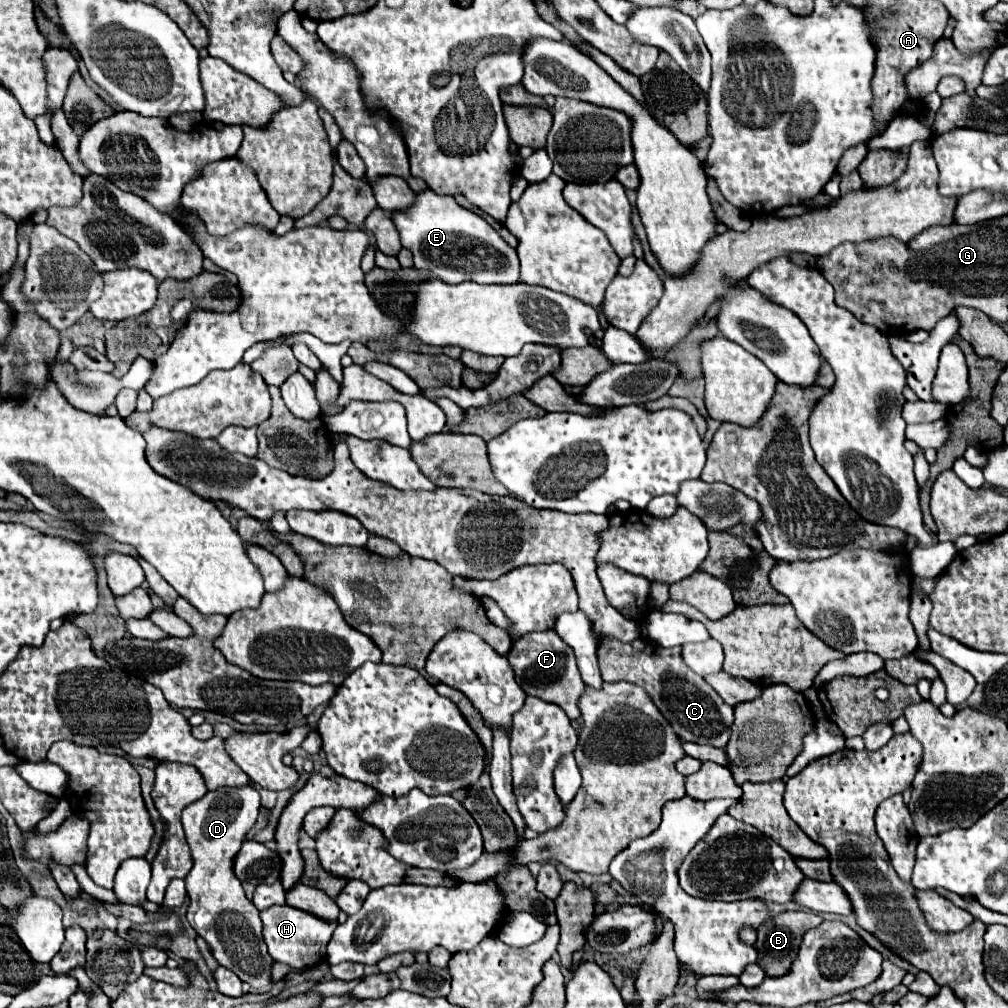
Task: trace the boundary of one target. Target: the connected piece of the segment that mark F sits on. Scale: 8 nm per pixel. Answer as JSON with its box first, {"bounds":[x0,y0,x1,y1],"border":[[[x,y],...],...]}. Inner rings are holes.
{"bounds":[507,630,585,720],"border":[[[555,630],[527,634],[527,636],[519,638],[519,642],[513,642],[511,652],[507,654],[507,660],[515,672],[519,686],[527,694],[561,706],[571,720],[577,720],[581,716],[579,698],[585,690],[585,684],[579,676],[577,658],[575,658],[573,648],[567,646]]]}

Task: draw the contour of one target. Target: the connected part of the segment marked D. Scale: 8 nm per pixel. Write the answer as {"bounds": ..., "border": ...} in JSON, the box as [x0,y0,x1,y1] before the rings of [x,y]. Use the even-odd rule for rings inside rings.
{"bounds":[181,784,273,988],"border":[[[253,784],[239,788],[217,788],[203,798],[191,802],[181,816],[187,844],[193,856],[193,868],[185,878],[191,904],[187,908],[187,920],[201,938],[207,940],[217,962],[233,970],[251,988],[263,988],[269,980],[269,968],[273,964],[267,954],[267,946],[261,936],[259,910],[245,898],[241,880],[233,872],[235,856],[241,850],[247,832],[257,824],[261,808],[261,796]],[[199,912],[213,916],[213,922],[199,922]]]}

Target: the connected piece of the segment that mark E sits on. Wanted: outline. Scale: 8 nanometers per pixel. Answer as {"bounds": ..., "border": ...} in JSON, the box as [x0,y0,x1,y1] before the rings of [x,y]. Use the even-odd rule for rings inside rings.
{"bounds":[391,188,519,284],"border":[[[425,188],[417,192],[411,208],[403,208],[391,214],[391,220],[401,236],[403,248],[413,252],[415,268],[431,270],[439,280],[447,284],[459,284],[465,280],[473,280],[479,284],[513,284],[519,282],[519,260],[515,248],[507,246],[507,242],[477,214],[465,210],[455,202],[453,196],[439,196],[433,190]]]}

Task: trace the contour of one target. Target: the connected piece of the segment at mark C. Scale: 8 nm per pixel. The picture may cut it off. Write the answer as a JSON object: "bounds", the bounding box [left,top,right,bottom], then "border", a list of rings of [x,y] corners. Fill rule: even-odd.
{"bounds":[597,638,733,748],"border":[[[639,638],[631,644],[607,640],[599,642],[597,656],[603,680],[611,684],[625,680],[635,686],[641,686],[681,740],[713,748],[725,748],[731,734],[733,708],[725,704],[701,676],[687,670],[679,650],[679,646],[663,648],[647,638]]]}

